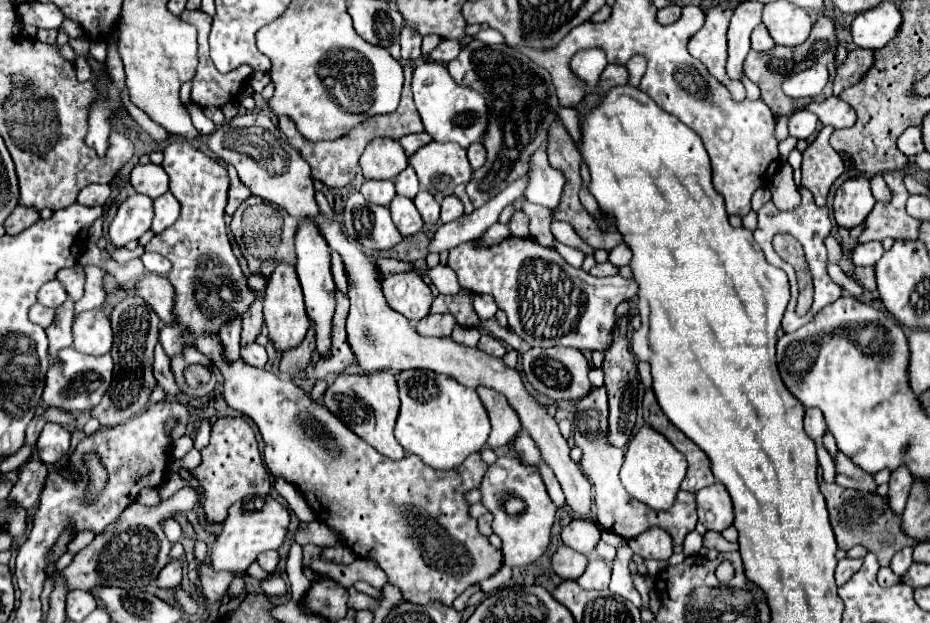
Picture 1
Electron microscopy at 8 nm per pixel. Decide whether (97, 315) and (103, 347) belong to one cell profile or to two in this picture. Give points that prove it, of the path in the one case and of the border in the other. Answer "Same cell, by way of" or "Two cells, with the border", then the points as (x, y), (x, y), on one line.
Same cell, by way of (100, 347)

